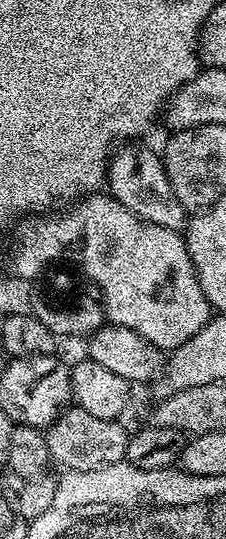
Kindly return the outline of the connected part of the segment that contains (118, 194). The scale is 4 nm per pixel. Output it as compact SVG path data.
M127 141L114 148L105 176L106 186L111 186L108 187L109 193L139 219L179 231L185 223L185 209L177 193L173 193L173 185L163 167L160 152L139 142L143 141Z

